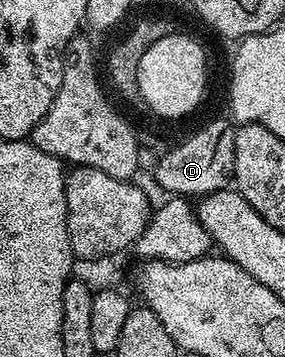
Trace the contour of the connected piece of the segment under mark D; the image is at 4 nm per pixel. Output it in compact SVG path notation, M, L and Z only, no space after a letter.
M213 120L206 128L199 127L186 136L187 148L178 149L162 155L157 164L157 184L165 194L184 196L186 198L204 198L213 192L219 192L230 187L235 166L235 128L225 120Z

